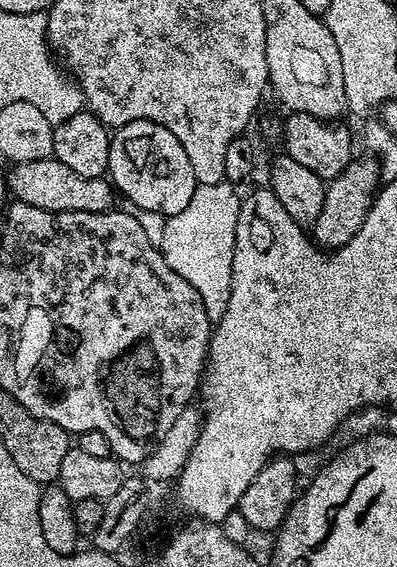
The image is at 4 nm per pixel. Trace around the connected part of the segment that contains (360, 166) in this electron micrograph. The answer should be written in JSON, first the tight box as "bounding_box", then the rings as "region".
{"bounding_box":[313,156,381,251],"region":[[[356,156],[341,175],[326,182],[325,203],[321,207],[321,215],[313,226],[313,240],[316,245],[327,251],[334,251],[349,243],[357,231],[361,231],[361,223],[365,223],[365,215],[369,215],[371,204],[381,189],[379,163],[374,156]]]}

